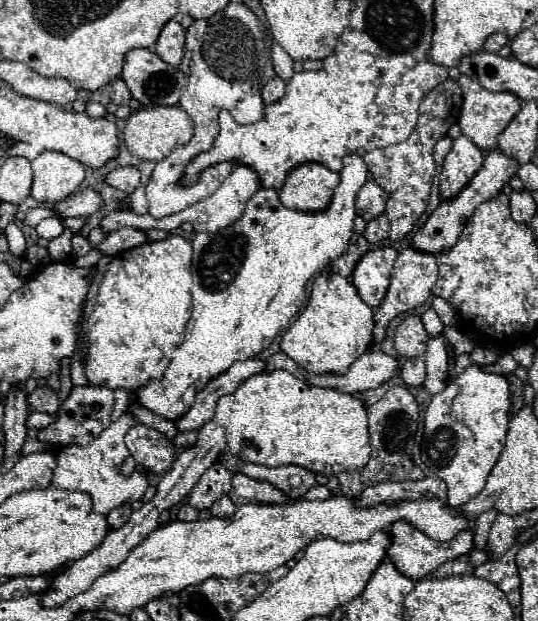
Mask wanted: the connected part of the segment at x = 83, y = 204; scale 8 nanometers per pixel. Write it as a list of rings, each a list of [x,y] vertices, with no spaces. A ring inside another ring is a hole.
[[[87,189],[83,193],[73,193],[53,205],[53,211],[61,217],[85,217],[91,215],[99,207],[99,195],[93,189]]]

